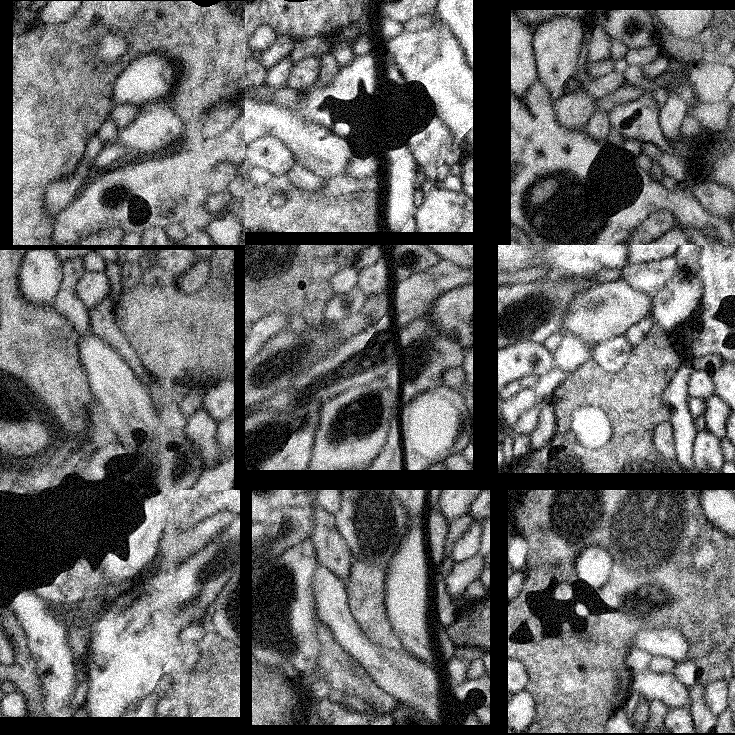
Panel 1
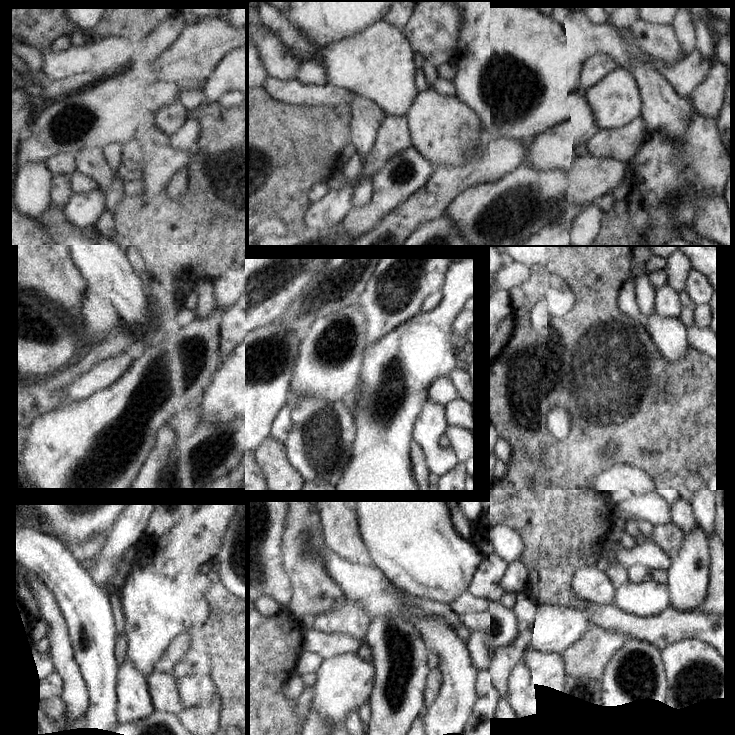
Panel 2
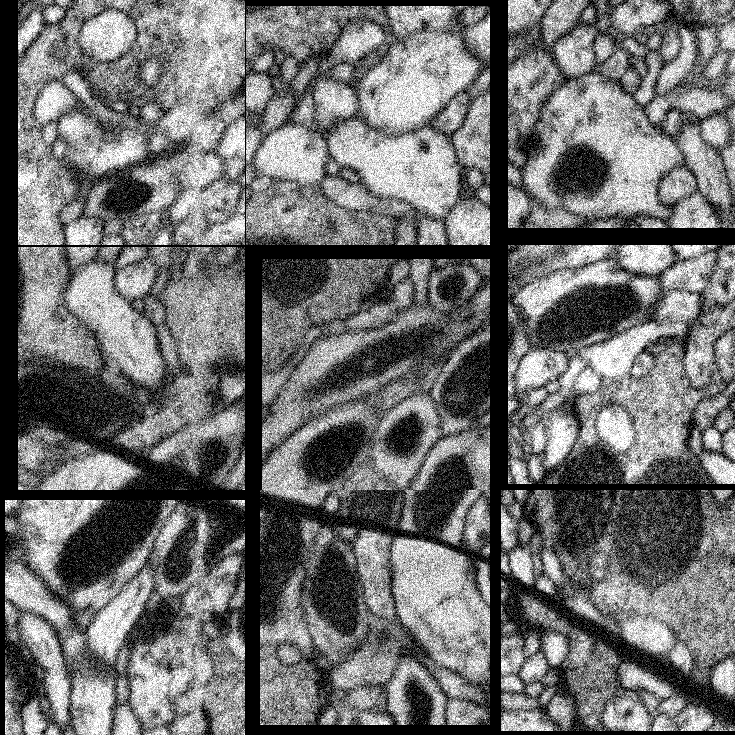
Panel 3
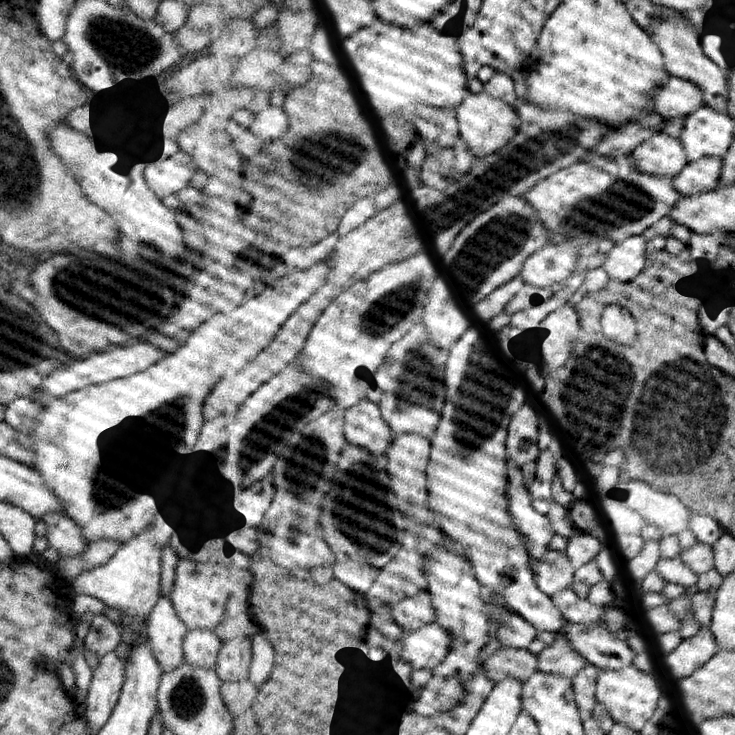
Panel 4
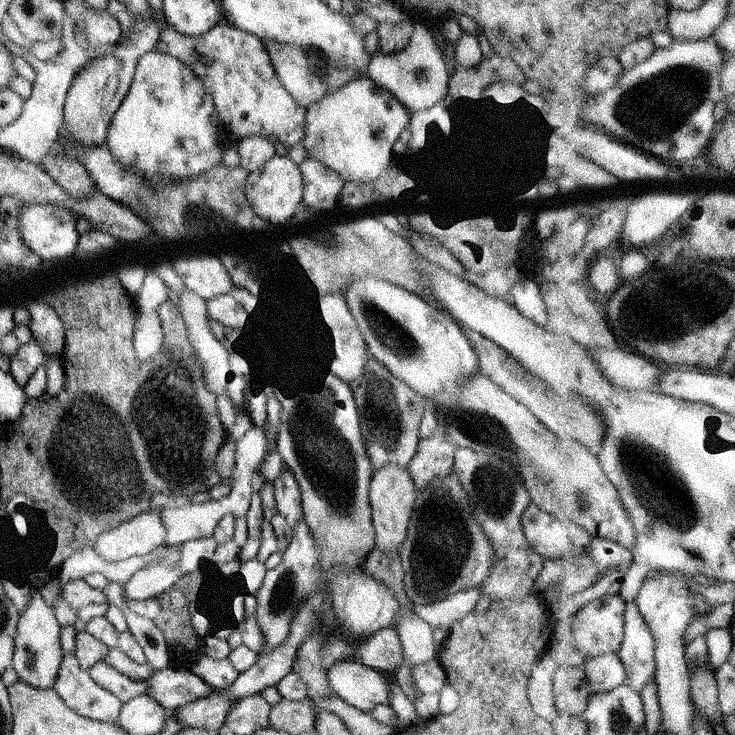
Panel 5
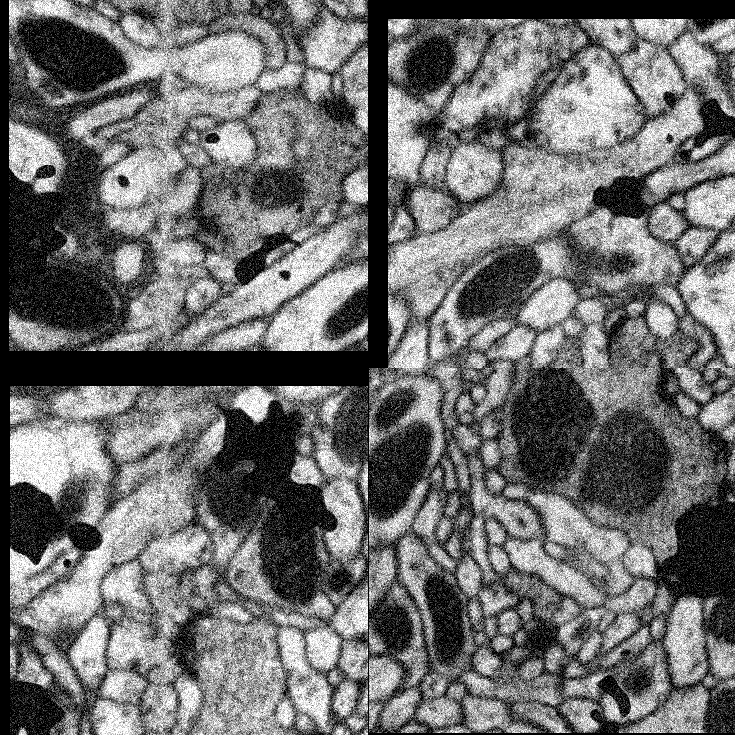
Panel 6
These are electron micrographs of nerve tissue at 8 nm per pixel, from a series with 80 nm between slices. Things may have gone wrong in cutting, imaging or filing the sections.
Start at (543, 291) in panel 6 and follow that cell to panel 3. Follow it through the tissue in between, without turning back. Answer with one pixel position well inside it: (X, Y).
(433, 568)

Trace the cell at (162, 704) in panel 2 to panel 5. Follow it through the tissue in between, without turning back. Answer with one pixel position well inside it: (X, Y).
(605, 673)

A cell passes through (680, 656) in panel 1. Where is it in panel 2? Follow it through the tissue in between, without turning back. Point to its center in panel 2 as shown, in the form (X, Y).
(622, 482)

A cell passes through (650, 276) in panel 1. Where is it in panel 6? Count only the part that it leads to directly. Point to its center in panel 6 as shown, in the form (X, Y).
(694, 248)

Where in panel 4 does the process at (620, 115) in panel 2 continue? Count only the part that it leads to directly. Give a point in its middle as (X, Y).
(708, 133)

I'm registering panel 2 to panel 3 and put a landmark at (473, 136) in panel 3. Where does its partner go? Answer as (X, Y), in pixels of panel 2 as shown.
(422, 27)

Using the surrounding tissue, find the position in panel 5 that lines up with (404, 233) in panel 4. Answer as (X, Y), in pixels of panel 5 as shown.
(392, 271)

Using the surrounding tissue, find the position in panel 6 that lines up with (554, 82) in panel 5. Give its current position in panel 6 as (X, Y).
(184, 36)

